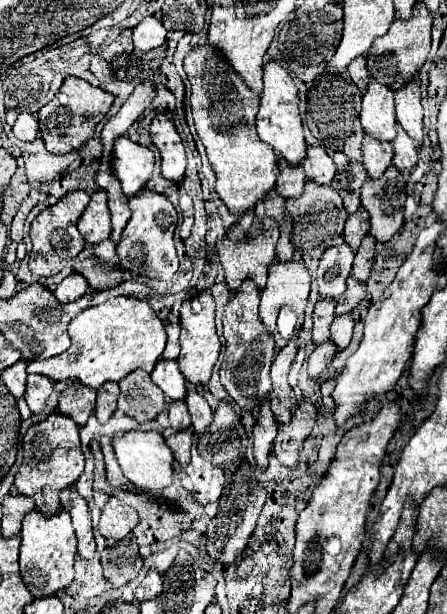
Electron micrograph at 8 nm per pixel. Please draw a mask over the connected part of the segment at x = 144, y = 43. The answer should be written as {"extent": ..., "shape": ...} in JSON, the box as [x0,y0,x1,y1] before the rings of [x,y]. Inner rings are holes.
{"extent":[133,16,167,50],"shape":[[[155,16],[145,18],[139,26],[133,28],[133,44],[139,50],[153,50],[165,44],[167,30],[163,28],[161,20]]]}

